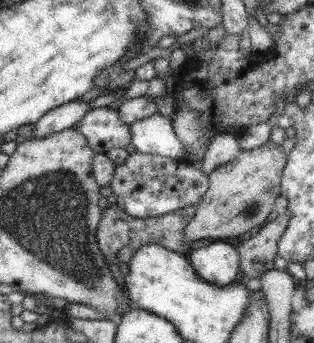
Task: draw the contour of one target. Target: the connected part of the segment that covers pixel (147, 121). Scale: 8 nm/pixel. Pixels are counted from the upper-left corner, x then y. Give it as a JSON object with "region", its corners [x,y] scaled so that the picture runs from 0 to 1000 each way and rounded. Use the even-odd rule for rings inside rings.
{"region":[[[490,329],[411,367],[414,414],[433,443],[580,466],[586,429],[551,391],[545,347]]]}

